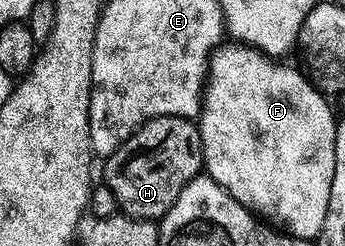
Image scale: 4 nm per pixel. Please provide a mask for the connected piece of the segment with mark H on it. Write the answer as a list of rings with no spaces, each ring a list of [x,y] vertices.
[[[160,116],[145,122],[139,130],[116,152],[105,159],[106,177],[104,183],[111,190],[117,202],[117,209],[128,218],[145,218],[147,220],[160,220],[176,204],[176,196],[180,196],[183,188],[193,178],[203,173],[202,141],[197,125],[189,118],[176,116]]]

